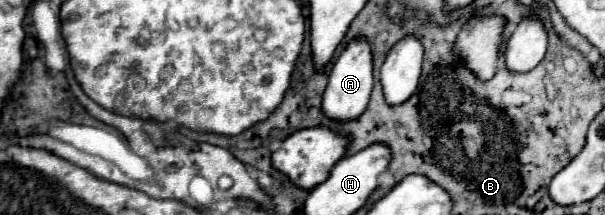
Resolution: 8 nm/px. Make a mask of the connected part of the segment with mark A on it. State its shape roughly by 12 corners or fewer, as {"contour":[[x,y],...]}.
{"contour":[[367,40],[347,44],[333,64],[321,110],[357,120],[373,88]]}

